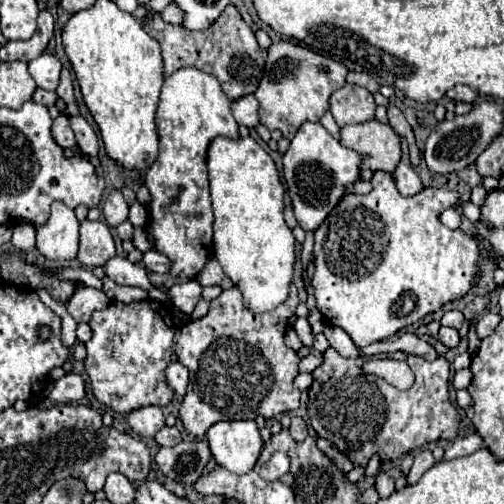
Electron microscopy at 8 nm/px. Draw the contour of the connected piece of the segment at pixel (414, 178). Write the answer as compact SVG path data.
M400 163L394 173L396 173L396 187L404 197L412 197L424 189L424 185L412 165Z

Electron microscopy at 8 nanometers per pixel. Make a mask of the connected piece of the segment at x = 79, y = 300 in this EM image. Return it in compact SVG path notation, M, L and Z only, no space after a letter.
M78 287L72 299L66 303L66 307L76 323L88 323L92 313L108 307L108 303L110 299L106 297L104 291L98 291L92 287Z

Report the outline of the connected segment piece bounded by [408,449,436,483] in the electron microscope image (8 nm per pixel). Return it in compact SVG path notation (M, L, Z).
M424 449L424 451L420 451L420 453L416 453L416 459L414 459L414 465L412 465L412 469L410 469L410 473L408 473L408 483L416 483L432 465L436 463L436 459L434 459L434 455L432 455L432 451L428 451L428 449Z

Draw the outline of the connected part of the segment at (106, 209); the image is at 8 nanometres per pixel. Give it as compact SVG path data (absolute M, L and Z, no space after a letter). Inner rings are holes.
M112 191L106 197L106 201L102 205L102 213L104 213L106 223L110 227L118 227L122 221L128 219L128 205L126 205L126 201L124 201L120 191Z

